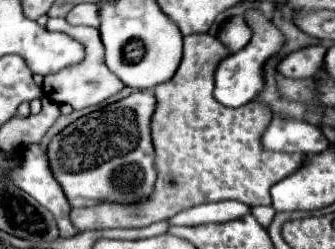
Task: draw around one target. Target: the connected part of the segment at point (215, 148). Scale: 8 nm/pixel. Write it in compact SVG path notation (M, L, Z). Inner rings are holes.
M191 34L183 38L183 60L175 76L155 88L157 108L151 116L157 170L155 196L135 206L97 204L73 208L69 218L79 232L149 226L185 208L219 200L239 200L251 208L271 206L269 188L295 172L303 156L263 152L259 136L271 118L269 108L263 104L249 102L245 108L231 110L213 98L213 74L225 56L227 50L223 44L209 34Z

